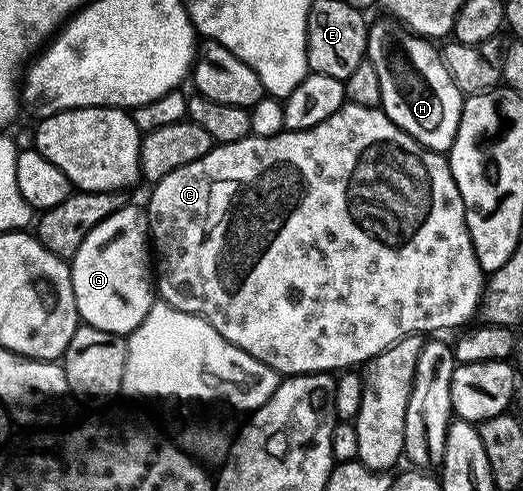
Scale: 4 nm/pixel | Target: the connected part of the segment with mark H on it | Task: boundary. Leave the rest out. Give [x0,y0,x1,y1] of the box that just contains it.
[367,16,465,152]

